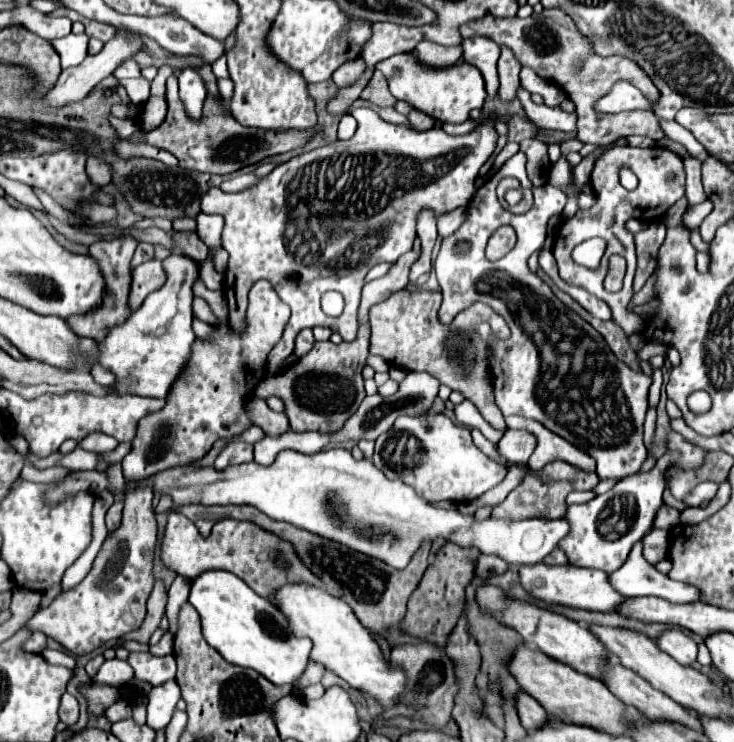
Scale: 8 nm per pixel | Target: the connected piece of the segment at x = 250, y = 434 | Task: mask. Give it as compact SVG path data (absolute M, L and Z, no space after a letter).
M252 426L252 428L248 428L246 432L242 432L240 436L232 438L232 440L244 440L244 442L256 444L256 442L260 442L260 440L262 440L262 436L266 436L266 434L264 434L264 430L262 430L262 428L258 428L258 426Z

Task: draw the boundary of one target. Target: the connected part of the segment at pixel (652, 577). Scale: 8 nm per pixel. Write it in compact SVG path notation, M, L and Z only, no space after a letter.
M642 539L639 540L630 552L626 564L610 574L610 582L620 594L624 596L658 596L672 604L692 604L702 598L700 590L670 580L668 576L660 574L652 564L648 564L642 555Z

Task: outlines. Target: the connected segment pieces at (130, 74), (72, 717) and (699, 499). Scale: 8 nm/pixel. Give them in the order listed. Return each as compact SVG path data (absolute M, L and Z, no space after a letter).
M126 60L126 62L120 64L120 68L114 70L114 76L118 80L124 80L124 78L140 78L142 74L140 74L140 68L138 68L138 64L134 60Z
M66 692L66 694L62 696L58 716L60 716L60 720L62 720L66 726L72 726L72 724L78 722L78 700L76 700L72 694Z
M704 482L704 484L698 484L698 486L684 498L684 502L686 502L688 506L700 506L702 502L712 500L712 498L716 496L716 492L718 492L718 484L714 484L714 482Z

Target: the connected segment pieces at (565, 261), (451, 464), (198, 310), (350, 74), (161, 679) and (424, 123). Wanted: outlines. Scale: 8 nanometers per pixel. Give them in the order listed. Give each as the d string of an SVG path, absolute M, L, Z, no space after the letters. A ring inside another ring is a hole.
M632 146L612 148L612 150L604 152L594 162L590 184L592 184L592 190L594 190L596 204L592 208L586 208L586 210L578 210L572 218L568 218L560 224L560 230L558 230L552 252L556 256L560 276L570 284L580 284L582 288L588 288L588 292L592 292L594 296L604 300L612 310L612 320L616 324L620 324L628 334L634 334L634 332L640 330L640 318L636 314L628 312L628 302L632 298L636 252L634 252L634 234L626 230L626 222L630 218L636 218L636 212L638 212L638 220L644 220L644 222L664 220L668 208L684 196L684 164L682 164L682 158L678 154L674 154L666 148L660 148L660 146L654 146L654 148L632 148ZM622 168L628 168L638 176L636 190L626 190L620 184L620 170ZM594 236L604 238L608 242L606 256L602 258L600 266L590 270L590 268L574 264L574 260L570 256L574 246L578 246L580 242L584 242L588 238L594 238ZM612 254L622 254L628 262L628 270L626 270L626 276L624 276L624 288L620 292L606 292L604 290L604 278L606 278L606 272L608 272L608 258Z
M428 414L428 418L402 416L390 432L376 440L374 464L388 478L400 478L412 486L418 496L428 502L448 500L454 504L470 502L498 486L506 476L506 466L488 458L472 442L466 426L456 426L444 414Z
M194 297L192 302L193 314L195 317L200 318L200 320L210 324L218 324L218 319L212 313L208 303L199 297Z
M356 58L356 60L346 62L344 66L340 66L340 68L334 72L332 78L334 78L334 82L336 82L338 88L344 88L346 84L348 84L348 86L354 84L364 72L366 72L366 64L364 64L364 60Z
M132 652L128 664L134 668L134 678L140 682L148 682L150 686L164 684L176 674L176 662L172 654L158 658L150 652Z
M412 110L410 114L408 114L408 120L410 120L410 124L412 124L412 128L414 130L430 130L436 122L430 118L430 116L424 116L422 112L416 112L416 110Z

